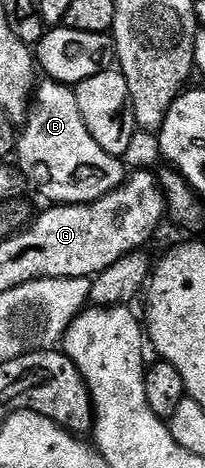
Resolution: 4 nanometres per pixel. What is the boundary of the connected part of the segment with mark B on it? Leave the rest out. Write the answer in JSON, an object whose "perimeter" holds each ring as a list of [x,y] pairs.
{"perimeter":[[[44,82],[36,84],[29,118],[17,136],[16,166],[22,176],[28,179],[29,175],[38,193],[50,199],[50,204],[99,201],[125,182],[124,162],[95,145],[95,137],[91,137],[79,113],[76,90],[64,83]]]}

